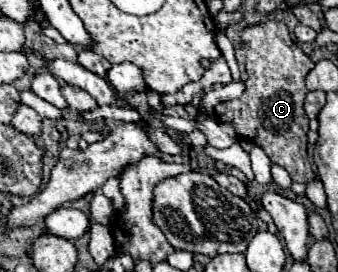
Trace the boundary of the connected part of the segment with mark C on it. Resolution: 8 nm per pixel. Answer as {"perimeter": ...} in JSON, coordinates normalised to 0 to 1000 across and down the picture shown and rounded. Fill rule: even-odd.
{"perimeter":[[[787,74],[728,96],[710,118],[710,184],[728,228],[728,324],[704,368],[657,375],[639,390],[639,434],[680,441],[698,463],[710,507],[734,507],[781,544],[793,581],[852,625],[870,669],[905,676],[929,654],[911,588],[911,426],[899,412],[905,309],[899,287],[929,250],[929,228],[893,176],[858,140],[840,81]],[[852,279],[864,294],[852,294]]]}

